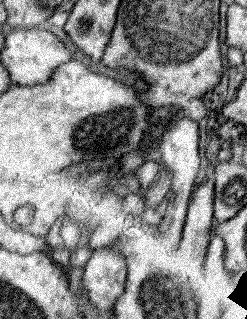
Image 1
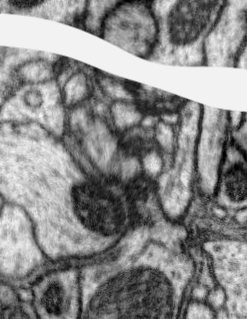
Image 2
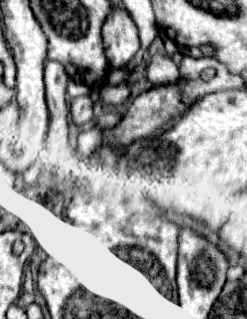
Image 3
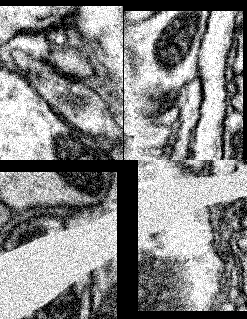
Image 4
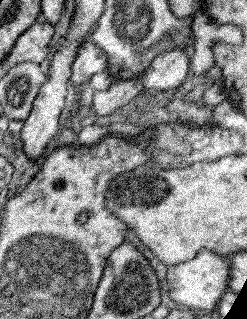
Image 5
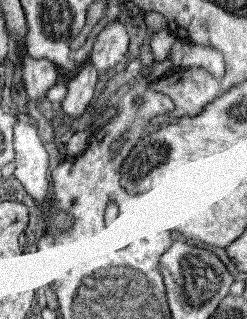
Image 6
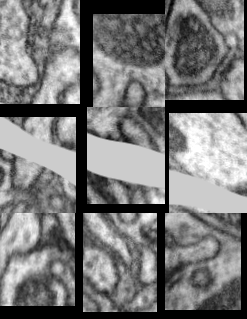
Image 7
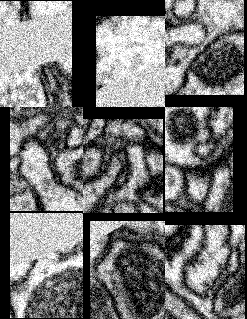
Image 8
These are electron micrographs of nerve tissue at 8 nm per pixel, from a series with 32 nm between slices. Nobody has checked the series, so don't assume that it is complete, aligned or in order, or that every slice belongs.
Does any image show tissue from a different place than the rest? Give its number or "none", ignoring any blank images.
none

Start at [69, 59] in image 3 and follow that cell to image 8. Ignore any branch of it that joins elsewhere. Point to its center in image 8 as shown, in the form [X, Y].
[179, 119]

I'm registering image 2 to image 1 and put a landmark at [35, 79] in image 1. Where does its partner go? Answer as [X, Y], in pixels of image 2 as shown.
[27, 218]

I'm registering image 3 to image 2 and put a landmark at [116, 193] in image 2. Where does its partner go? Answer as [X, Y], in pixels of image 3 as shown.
[128, 153]

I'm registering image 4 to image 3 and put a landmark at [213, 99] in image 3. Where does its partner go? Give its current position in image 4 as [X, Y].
[19, 83]

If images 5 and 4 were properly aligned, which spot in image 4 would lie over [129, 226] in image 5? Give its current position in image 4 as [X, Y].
[65, 201]

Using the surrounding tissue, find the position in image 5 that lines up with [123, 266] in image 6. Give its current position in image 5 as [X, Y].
[73, 244]

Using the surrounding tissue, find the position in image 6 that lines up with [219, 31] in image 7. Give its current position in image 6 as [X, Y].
[227, 296]

